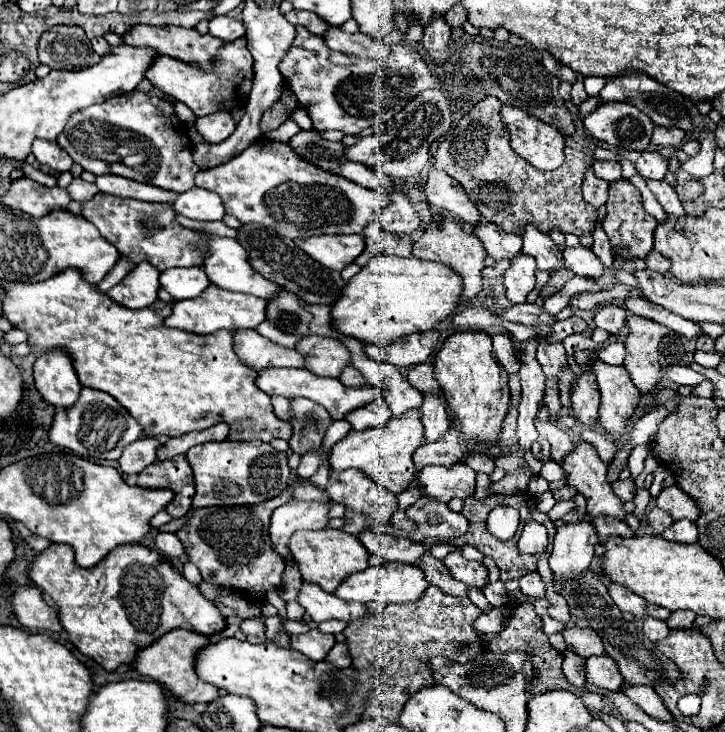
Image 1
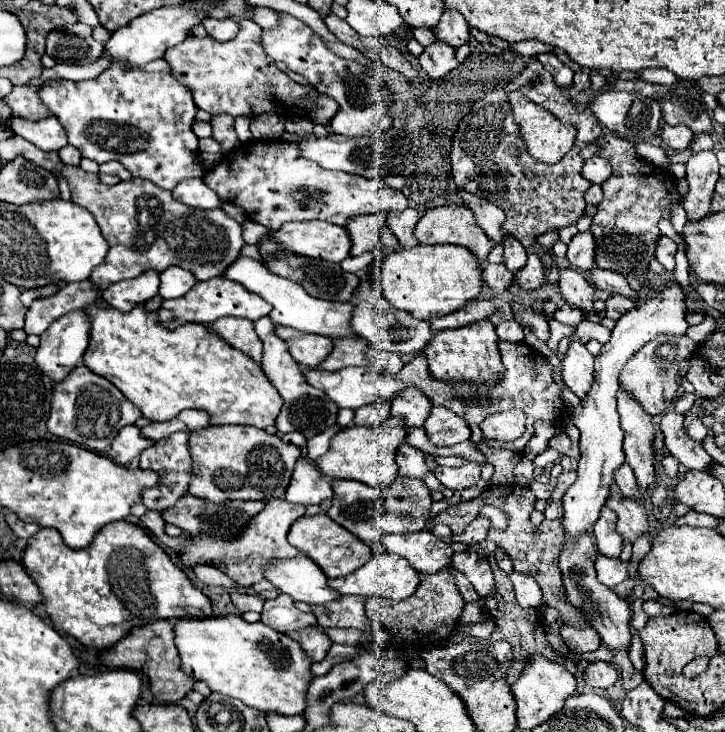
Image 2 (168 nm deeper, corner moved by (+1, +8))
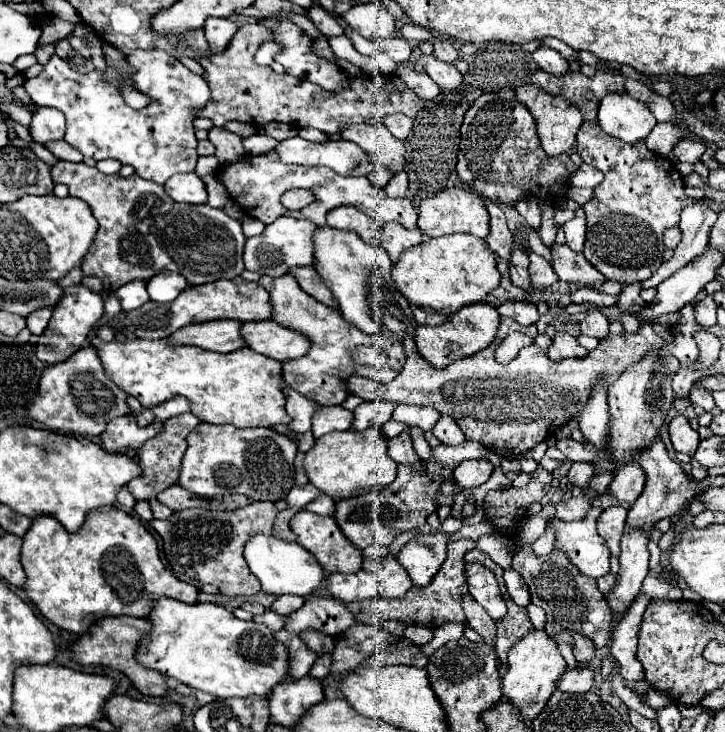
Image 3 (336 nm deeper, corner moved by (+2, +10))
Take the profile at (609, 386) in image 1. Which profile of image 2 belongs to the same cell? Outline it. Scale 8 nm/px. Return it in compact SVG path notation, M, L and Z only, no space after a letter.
M623 388L617 394L617 412L621 414L621 428L623 428L623 452L625 462L633 468L639 488L645 496L647 488L655 484L655 470L653 470L653 448L651 442L655 438L653 420L651 416L631 398Z

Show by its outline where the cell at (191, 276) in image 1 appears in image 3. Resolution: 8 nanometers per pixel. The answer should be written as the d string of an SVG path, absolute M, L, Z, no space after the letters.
M162 272L160 276L148 280L148 294L154 302L172 302L186 286L188 284L180 274Z

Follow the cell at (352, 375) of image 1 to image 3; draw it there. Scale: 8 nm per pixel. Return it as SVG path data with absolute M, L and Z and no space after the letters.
M290 274L278 278L260 276L258 284L270 294L270 304L272 304L270 318L274 318L274 322L278 322L284 328L292 328L304 334L312 344L310 354L298 360L282 362L286 384L290 384L290 388L294 388L296 392L310 396L310 400L318 400L318 404L326 404L326 406L342 404L348 398L346 388L342 388L342 380L354 374L354 360L350 358L350 350L356 344L374 344L376 336L370 336L360 328L354 328L354 324L346 324L338 309L328 308L316 302L314 298L310 298Z

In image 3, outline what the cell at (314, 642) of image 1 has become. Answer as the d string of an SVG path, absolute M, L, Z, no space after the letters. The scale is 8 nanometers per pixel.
M286 630L276 632L276 640L282 640L282 644L286 644L286 648L288 648L290 678L292 680L304 678L310 672L310 668L312 668L312 664L316 660L316 654L306 648L306 644L300 640L300 636L290 634Z

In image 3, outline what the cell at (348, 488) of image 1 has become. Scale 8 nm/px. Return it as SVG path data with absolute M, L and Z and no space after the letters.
M466 440L458 446L446 446L440 444L432 450L432 458L420 460L420 464L398 464L398 476L392 484L388 484L382 490L336 502L336 514L334 520L340 526L342 534L356 544L360 550L382 544L390 546L394 538L402 532L408 532L412 528L420 528L426 524L426 518L438 510L440 502L440 486L442 482L452 482L452 468L458 466L462 460L470 458L484 458L486 448L482 444L474 444L472 440Z

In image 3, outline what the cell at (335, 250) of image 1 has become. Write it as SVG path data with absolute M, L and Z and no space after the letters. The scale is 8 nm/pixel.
M278 218L272 224L266 226L266 230L258 236L252 236L246 240L244 248L244 266L246 270L260 272L266 276L282 276L292 266L306 266L314 262L314 246L312 246L312 234L316 226L308 220L296 220L296 218Z

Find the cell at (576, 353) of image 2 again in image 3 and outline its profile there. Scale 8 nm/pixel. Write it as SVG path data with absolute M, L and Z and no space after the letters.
M558 332L554 338L552 338L552 344L548 346L546 354L550 360L566 360L566 358L582 358L586 356L586 348L582 348L576 338L572 334L566 334L566 332Z

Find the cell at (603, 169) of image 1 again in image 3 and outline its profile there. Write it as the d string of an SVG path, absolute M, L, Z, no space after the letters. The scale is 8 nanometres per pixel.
M582 164L574 172L574 176L570 176L570 186L588 186L588 188L594 188L600 182L602 182L602 172L596 170L594 166L588 166L588 164Z

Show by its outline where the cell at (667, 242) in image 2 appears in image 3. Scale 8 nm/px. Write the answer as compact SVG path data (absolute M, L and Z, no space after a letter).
M668 228L668 230L664 232L664 244L666 244L668 248L672 248L672 250L680 244L680 238L682 238L680 228Z

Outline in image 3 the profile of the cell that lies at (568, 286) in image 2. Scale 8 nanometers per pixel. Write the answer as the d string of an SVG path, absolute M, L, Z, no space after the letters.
M588 310L588 316L580 322L582 334L594 336L596 340L604 340L608 336L608 318L598 310Z

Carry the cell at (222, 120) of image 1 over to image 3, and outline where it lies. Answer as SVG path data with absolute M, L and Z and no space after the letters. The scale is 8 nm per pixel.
M212 128L208 132L208 140L216 146L216 158L220 164L234 164L234 160L244 158L244 148L242 148L242 138L224 130L224 128Z

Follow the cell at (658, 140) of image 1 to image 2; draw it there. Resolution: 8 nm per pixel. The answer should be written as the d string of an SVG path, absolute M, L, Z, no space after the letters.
M665 124L661 128L661 140L673 150L685 150L689 146L691 138L693 138L693 132L687 130L687 126L669 126L669 124Z

